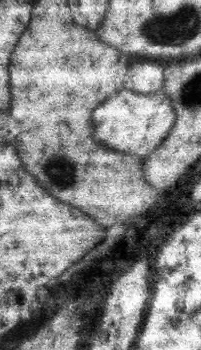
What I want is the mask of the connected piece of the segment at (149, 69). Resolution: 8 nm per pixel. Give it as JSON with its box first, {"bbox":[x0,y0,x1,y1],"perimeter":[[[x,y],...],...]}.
{"bbox":[125,60,165,94],"perimeter":[[[152,60],[129,64],[125,88],[138,94],[151,94],[162,90],[165,82],[164,66]]]}

